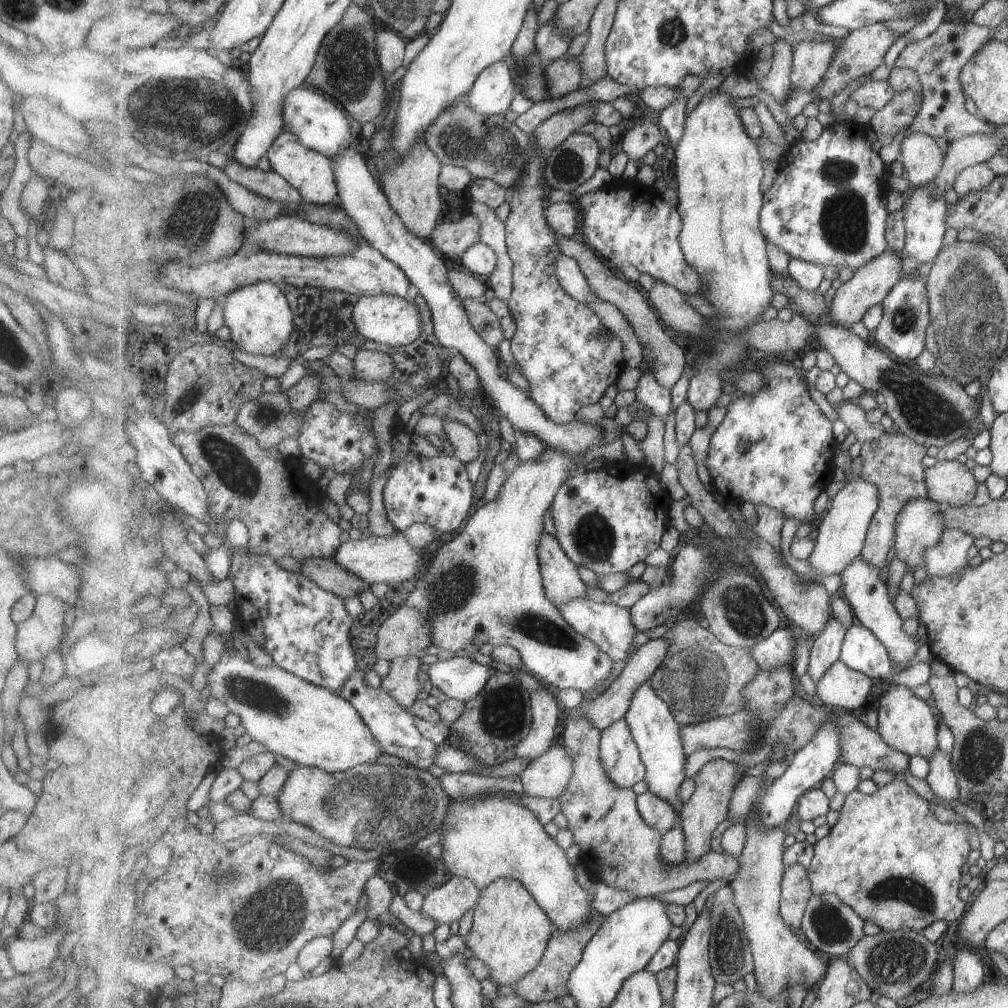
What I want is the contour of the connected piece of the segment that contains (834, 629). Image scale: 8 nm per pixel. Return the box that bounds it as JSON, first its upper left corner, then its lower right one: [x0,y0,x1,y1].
[808,617,847,685]

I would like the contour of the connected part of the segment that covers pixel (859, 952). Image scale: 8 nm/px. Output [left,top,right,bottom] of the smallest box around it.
[846,931,938,1000]

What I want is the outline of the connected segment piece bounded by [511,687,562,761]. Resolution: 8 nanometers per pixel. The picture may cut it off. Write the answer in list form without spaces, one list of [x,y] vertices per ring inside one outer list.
[[[550,687],[531,692],[531,700],[533,718],[531,732],[511,755],[532,761],[543,756],[552,747],[562,707],[555,691]]]

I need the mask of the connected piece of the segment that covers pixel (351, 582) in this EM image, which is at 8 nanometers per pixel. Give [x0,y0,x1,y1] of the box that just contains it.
[301,558,371,600]

